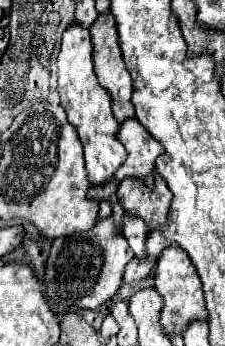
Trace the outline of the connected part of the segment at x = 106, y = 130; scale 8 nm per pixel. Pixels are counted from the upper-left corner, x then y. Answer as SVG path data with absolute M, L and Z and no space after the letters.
M73 24L71 28L65 30L63 40L61 40L61 52L57 56L57 66L59 66L59 80L57 80L57 92L61 98L61 106L67 112L67 120L71 126L75 126L79 140L85 150L85 168L87 168L87 178L91 186L101 186L109 182L117 168L125 162L125 146L117 140L119 132L119 122L113 118L111 112L111 96L101 88L97 82L95 70L93 70L93 60L91 60L91 36L89 30Z

